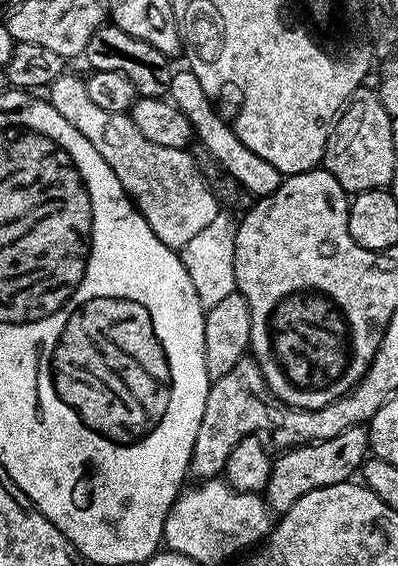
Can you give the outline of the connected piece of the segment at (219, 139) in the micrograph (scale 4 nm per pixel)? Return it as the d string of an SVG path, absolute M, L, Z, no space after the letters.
M176 70L172 74L168 96L185 117L189 119L192 134L198 141L198 144L206 147L206 150L209 151L209 153L213 155L254 198L267 197L280 186L283 175L279 173L271 163L266 162L265 159L262 159L259 155L254 155L249 147L245 147L245 145L241 143L234 128L228 122L226 124L224 119L217 113L211 103L212 98L210 94L207 94L204 87L201 86L200 80L197 79L197 75L193 75L191 70Z

